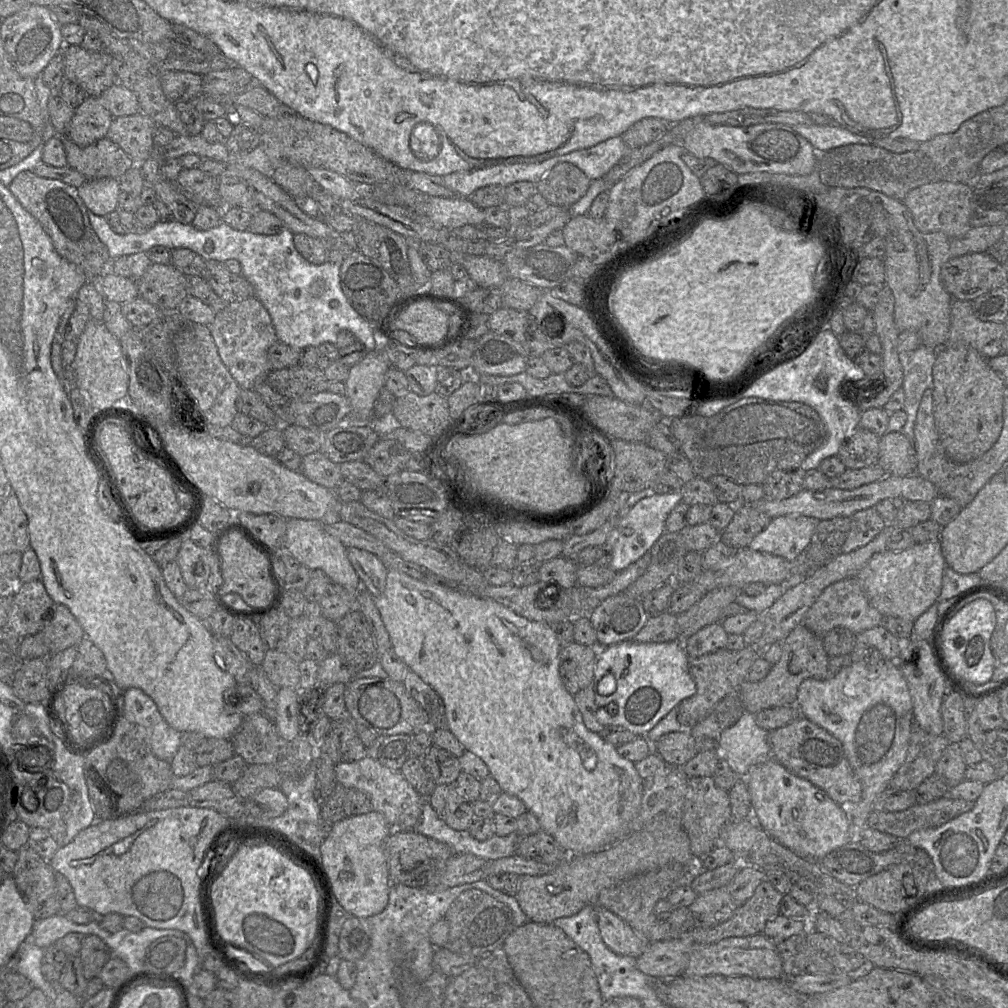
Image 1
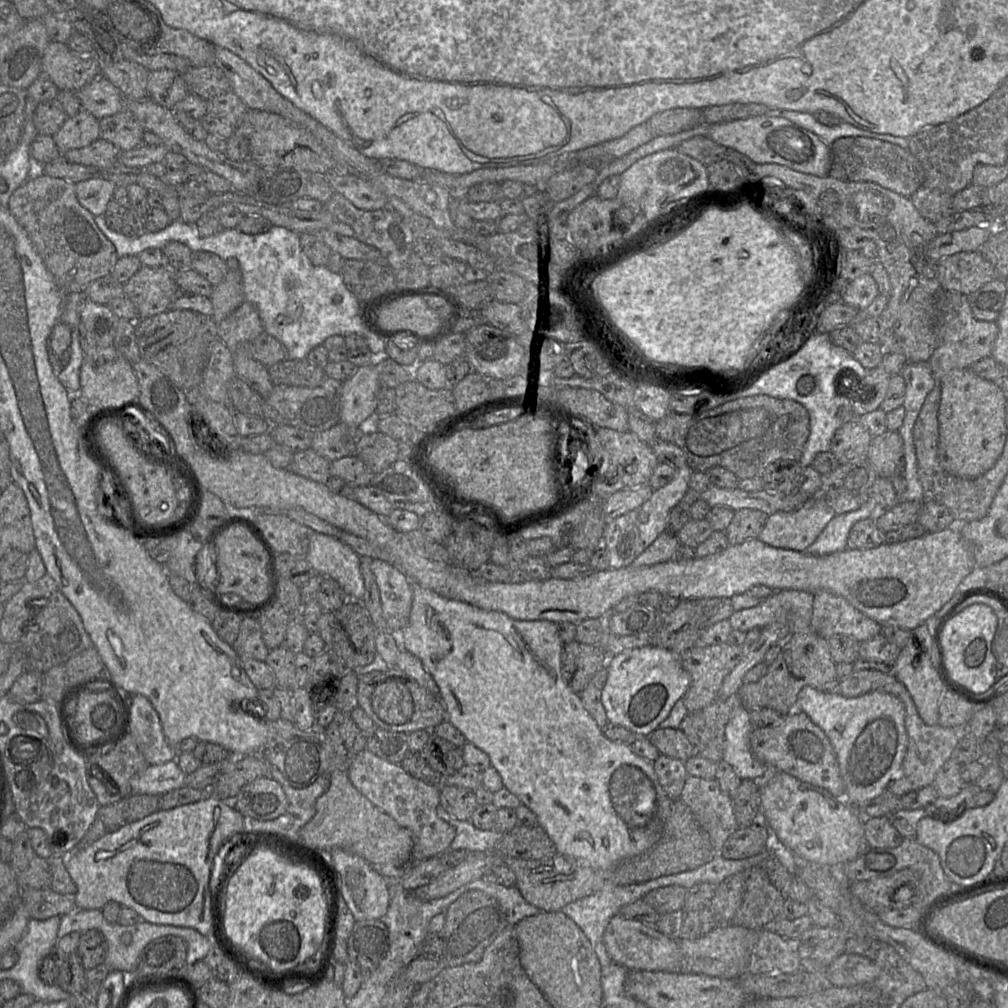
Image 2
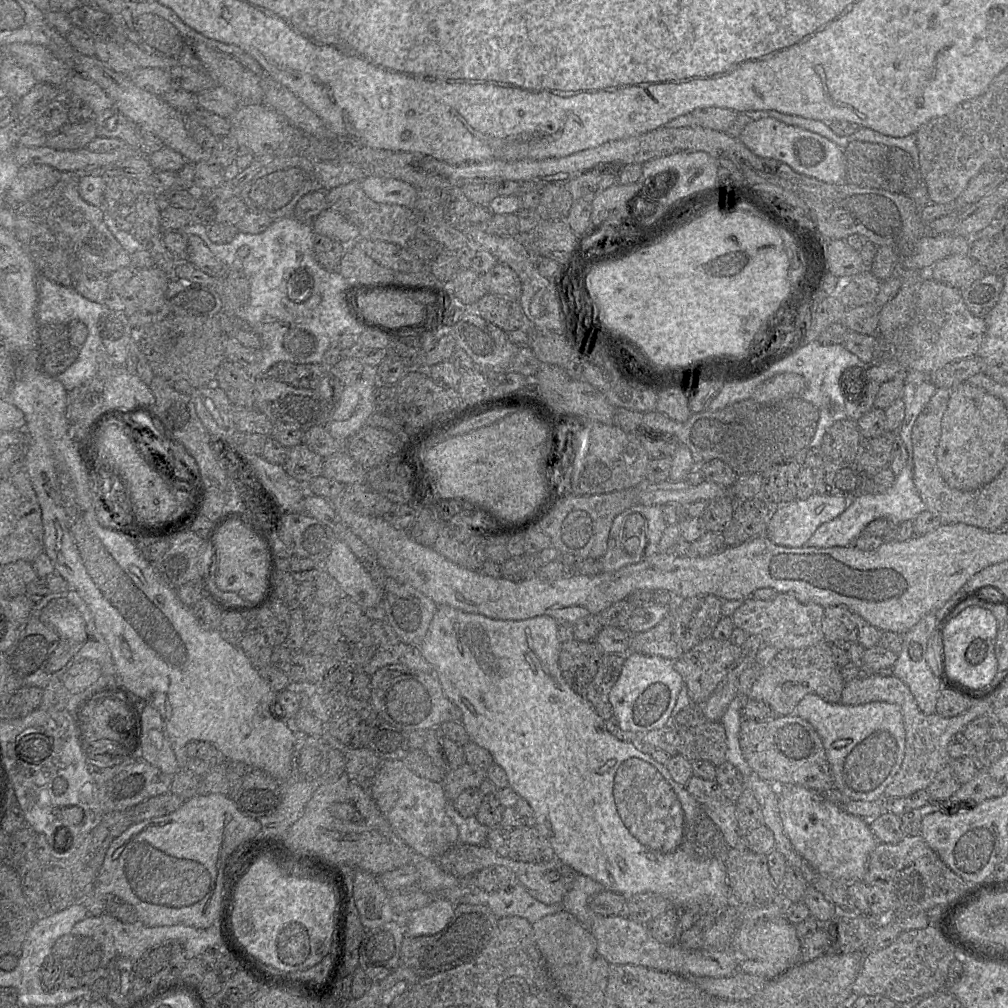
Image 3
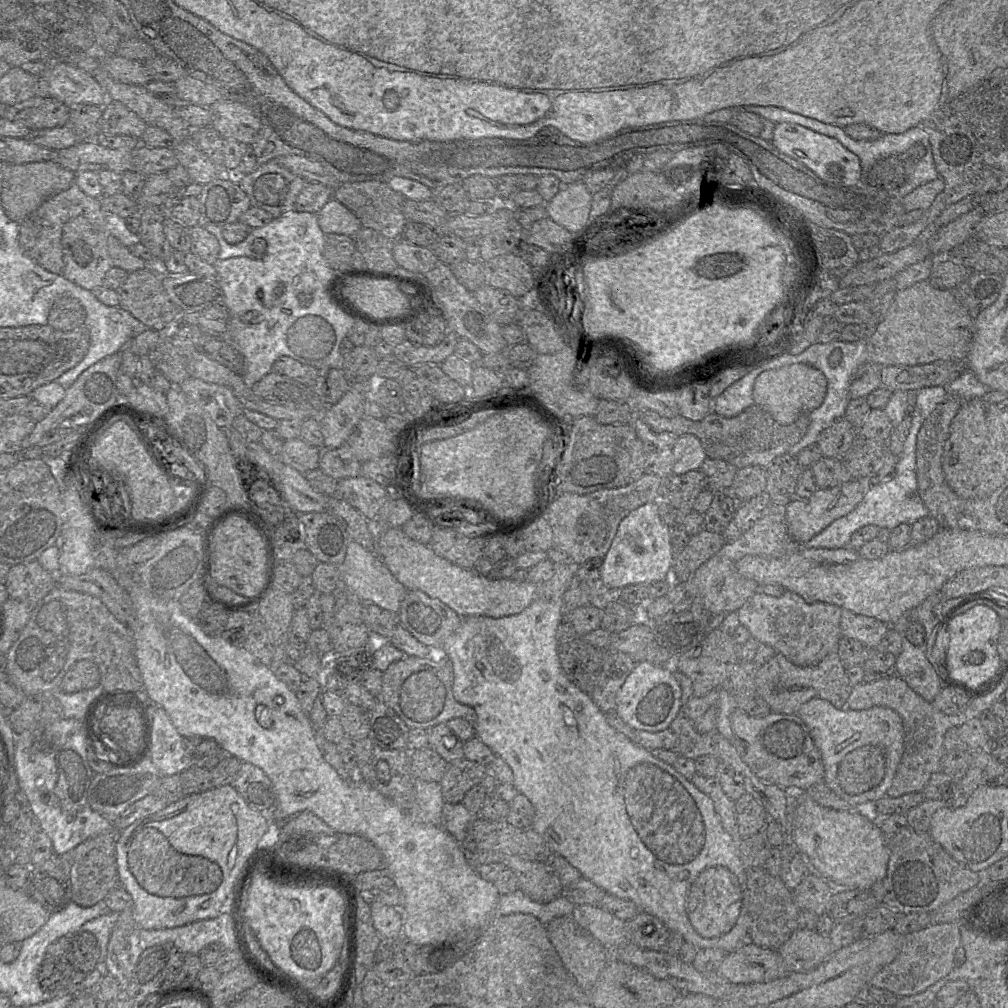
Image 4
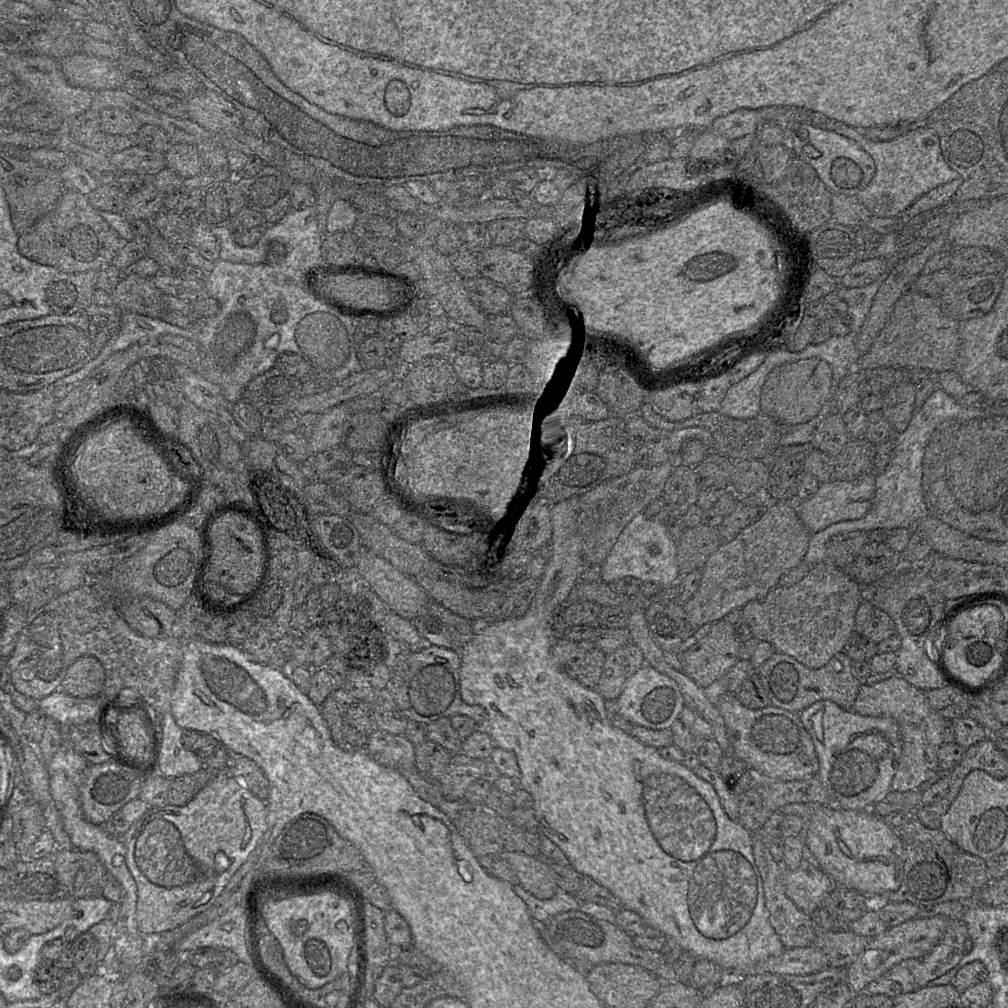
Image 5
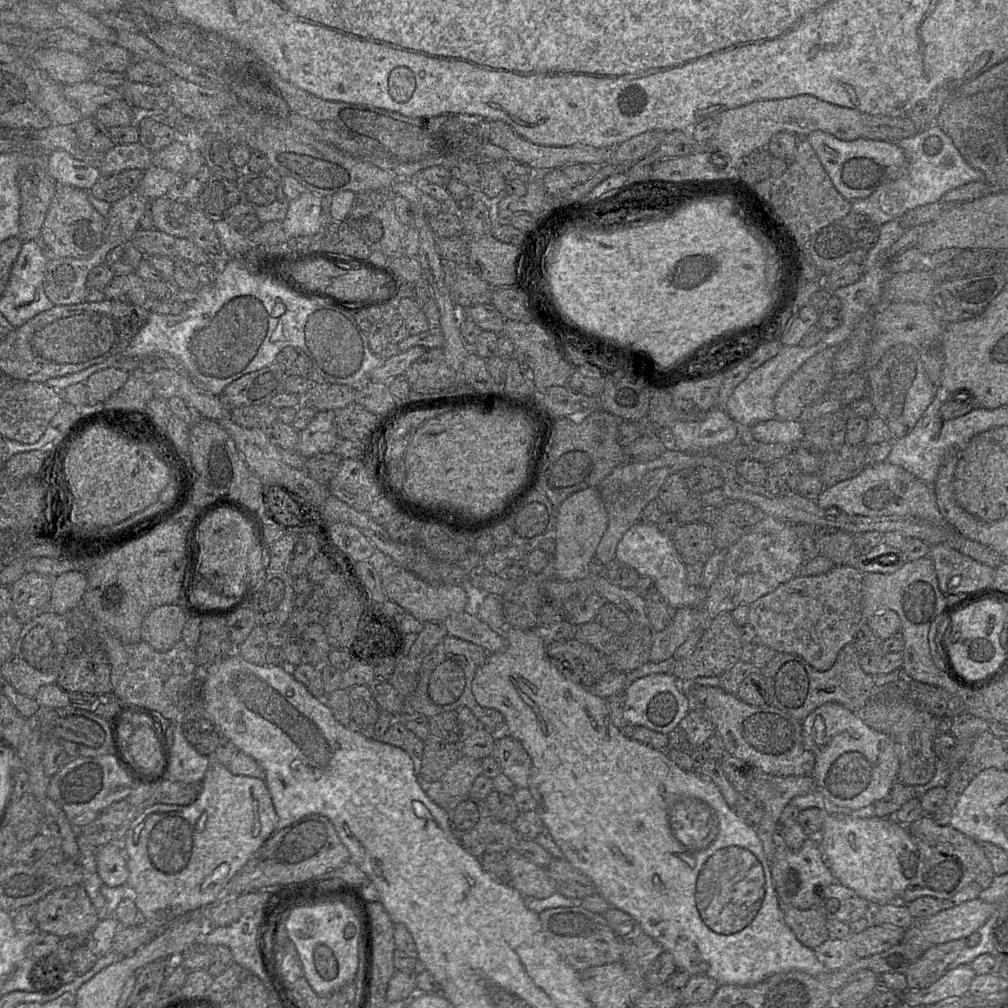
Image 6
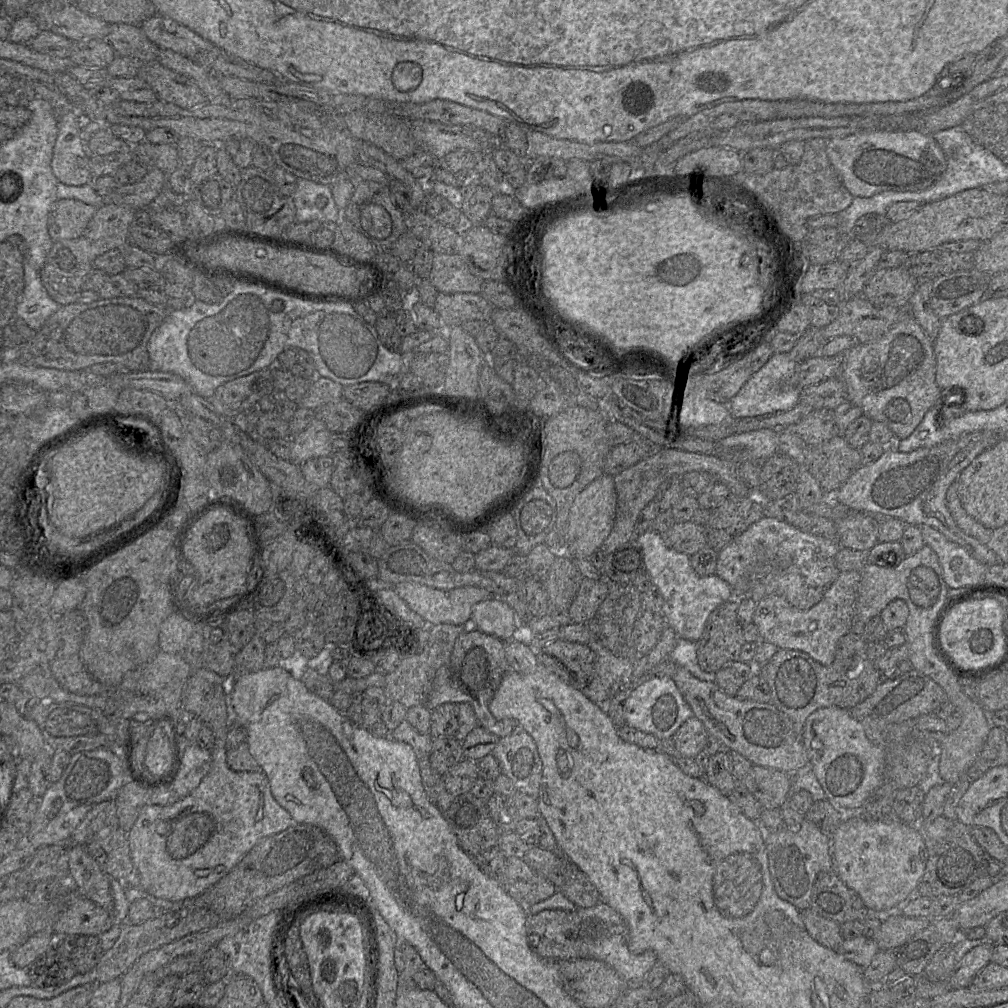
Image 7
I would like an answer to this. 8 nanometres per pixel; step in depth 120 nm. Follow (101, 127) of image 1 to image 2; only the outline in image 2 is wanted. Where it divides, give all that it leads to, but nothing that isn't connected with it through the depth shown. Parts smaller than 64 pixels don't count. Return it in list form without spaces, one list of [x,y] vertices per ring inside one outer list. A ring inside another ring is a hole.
[[[85,109],[67,117],[60,129],[52,135],[60,153],[83,148],[99,138],[99,119]]]

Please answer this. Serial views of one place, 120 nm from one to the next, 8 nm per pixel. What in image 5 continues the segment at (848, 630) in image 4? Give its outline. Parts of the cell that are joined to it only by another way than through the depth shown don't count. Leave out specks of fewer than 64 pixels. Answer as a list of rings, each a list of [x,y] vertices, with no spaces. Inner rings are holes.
[[[862,601],[855,616],[855,632],[878,644],[894,632],[890,616],[869,602]]]

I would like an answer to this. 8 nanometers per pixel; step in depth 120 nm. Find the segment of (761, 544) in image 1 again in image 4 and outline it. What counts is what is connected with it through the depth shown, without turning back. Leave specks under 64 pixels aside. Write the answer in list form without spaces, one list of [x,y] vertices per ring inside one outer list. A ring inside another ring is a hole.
[[[851,479],[831,488],[817,488],[807,498],[794,497],[785,506],[785,520],[789,535],[796,543],[804,545],[833,521],[851,512],[860,503],[865,492],[864,480]]]

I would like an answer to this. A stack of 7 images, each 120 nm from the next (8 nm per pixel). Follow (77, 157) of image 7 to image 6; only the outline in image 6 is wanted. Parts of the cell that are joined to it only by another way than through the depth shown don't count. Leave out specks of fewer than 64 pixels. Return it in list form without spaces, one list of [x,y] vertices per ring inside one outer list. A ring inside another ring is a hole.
[[[65,150],[47,155],[47,171],[60,185],[89,191],[101,176],[100,170],[76,159]]]

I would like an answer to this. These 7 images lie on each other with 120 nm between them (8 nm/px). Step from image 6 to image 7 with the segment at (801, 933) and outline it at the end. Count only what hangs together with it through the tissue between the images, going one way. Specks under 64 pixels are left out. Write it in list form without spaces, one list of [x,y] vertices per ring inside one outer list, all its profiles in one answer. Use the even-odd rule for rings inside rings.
[[[810,907],[800,912],[808,934],[819,944],[837,951],[844,940],[840,932],[840,925],[823,918]]]

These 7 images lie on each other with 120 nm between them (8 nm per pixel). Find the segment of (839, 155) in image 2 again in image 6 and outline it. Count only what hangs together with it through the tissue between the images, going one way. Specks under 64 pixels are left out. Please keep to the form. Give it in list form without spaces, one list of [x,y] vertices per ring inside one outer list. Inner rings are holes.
[[[936,124],[895,143],[904,151],[908,160],[904,176],[881,185],[866,199],[851,201],[851,211],[866,215],[874,225],[881,226],[916,207],[937,202],[945,193],[964,184],[984,181],[984,174],[963,159],[952,139]]]

